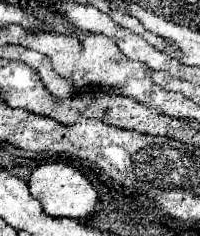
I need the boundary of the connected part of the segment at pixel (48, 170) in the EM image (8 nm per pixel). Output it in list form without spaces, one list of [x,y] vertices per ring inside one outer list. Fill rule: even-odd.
[[[47,162],[37,166],[29,176],[27,186],[29,194],[41,202],[45,214],[53,218],[85,218],[97,202],[97,190],[89,184],[89,180],[79,170],[61,162]]]

